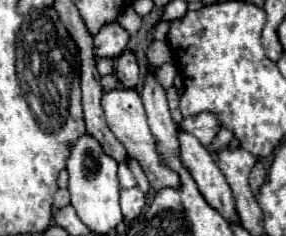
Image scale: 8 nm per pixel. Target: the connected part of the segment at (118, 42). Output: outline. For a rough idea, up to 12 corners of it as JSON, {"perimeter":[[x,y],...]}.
{"perimeter":[[104,25],[94,37],[96,57],[120,57],[128,33]]}

